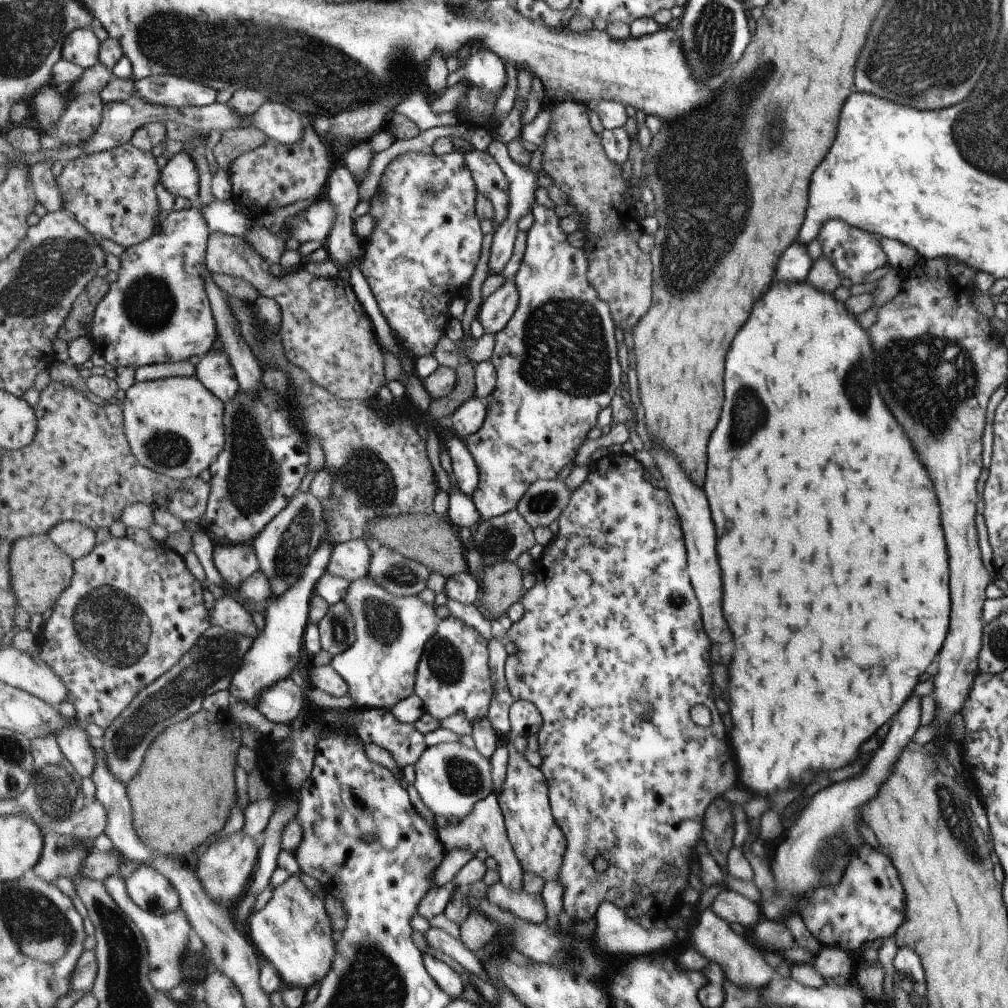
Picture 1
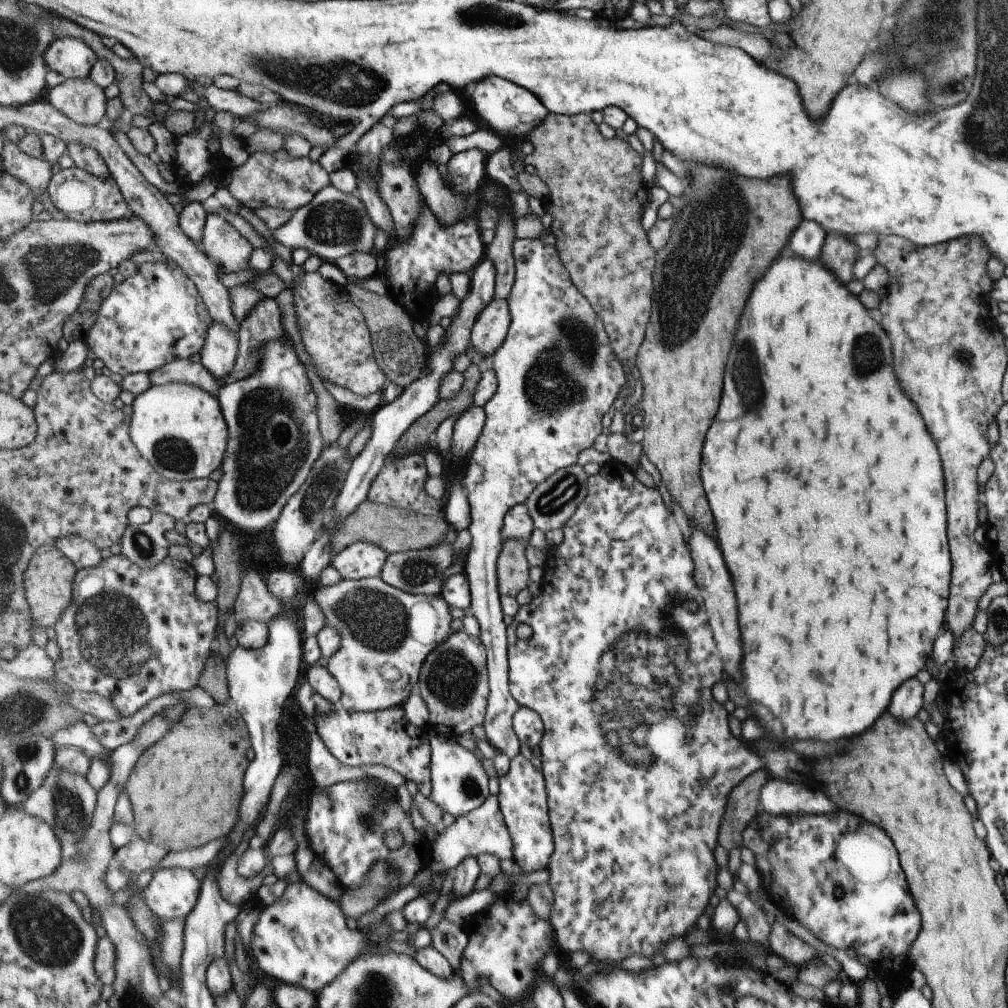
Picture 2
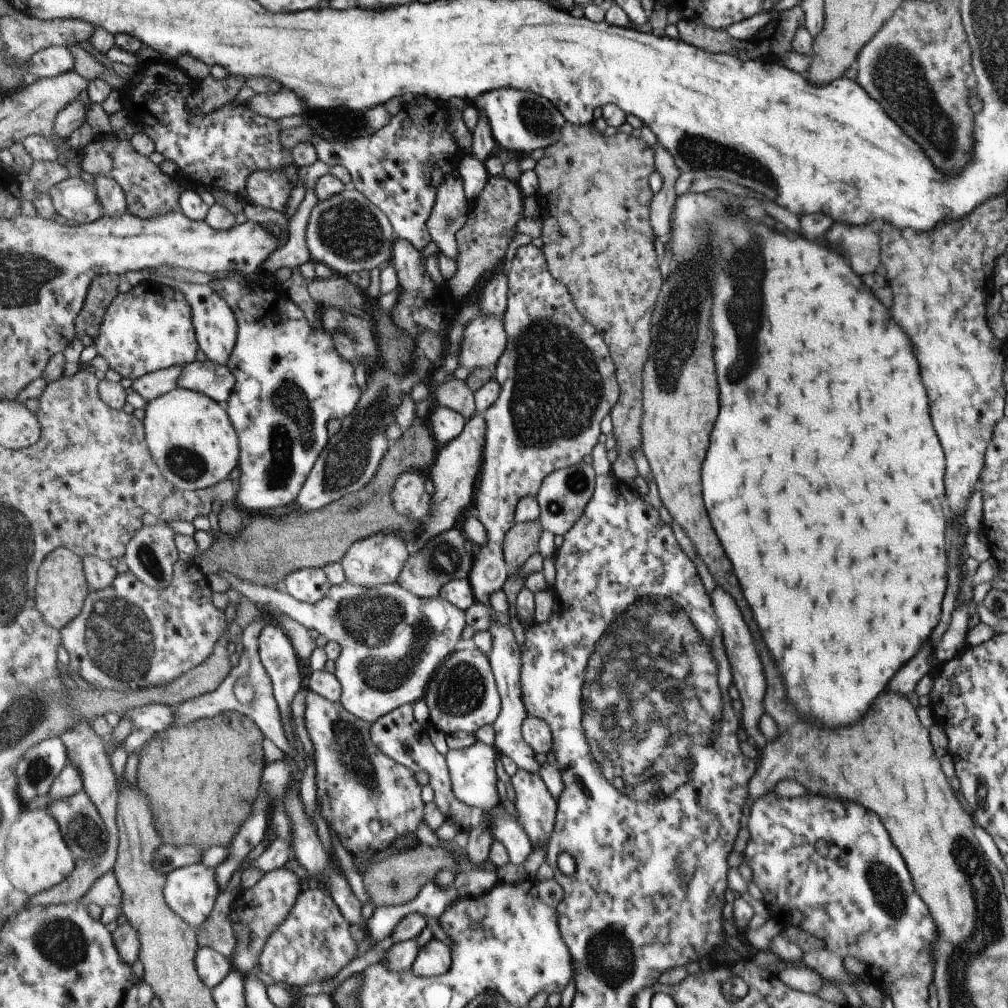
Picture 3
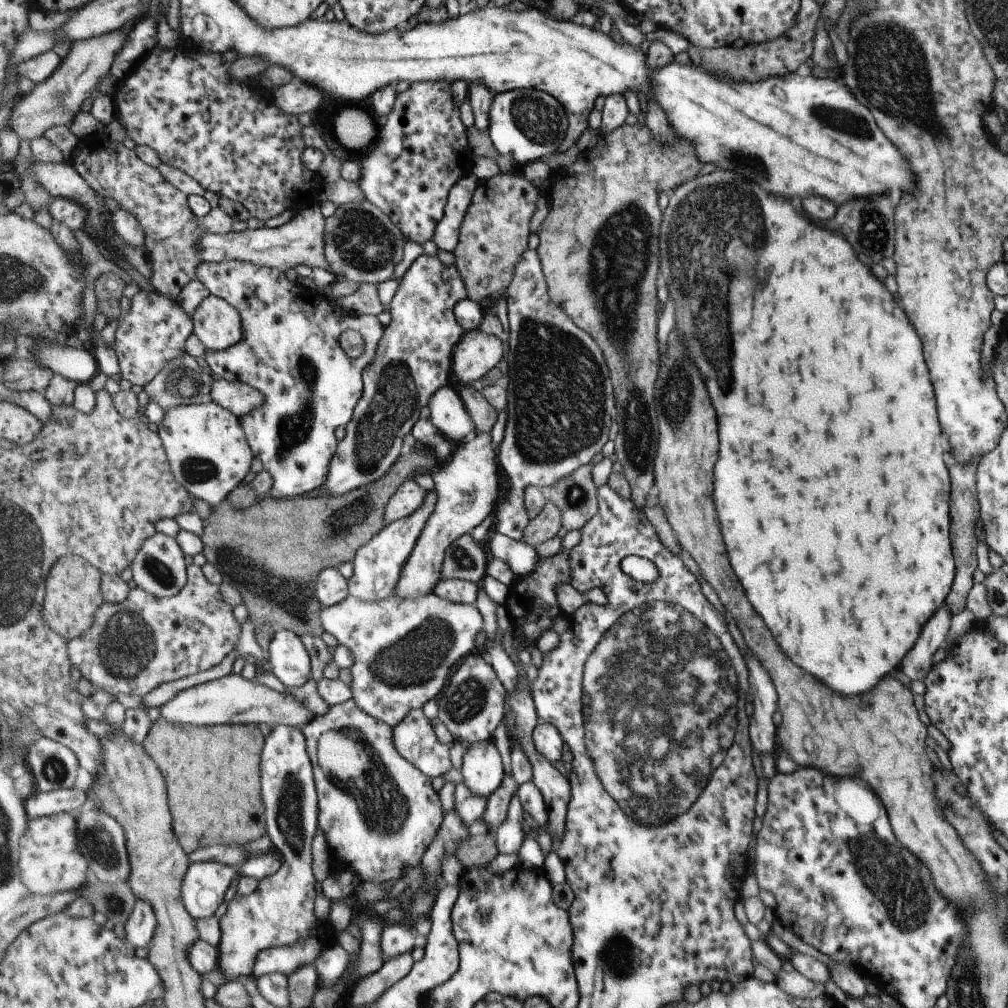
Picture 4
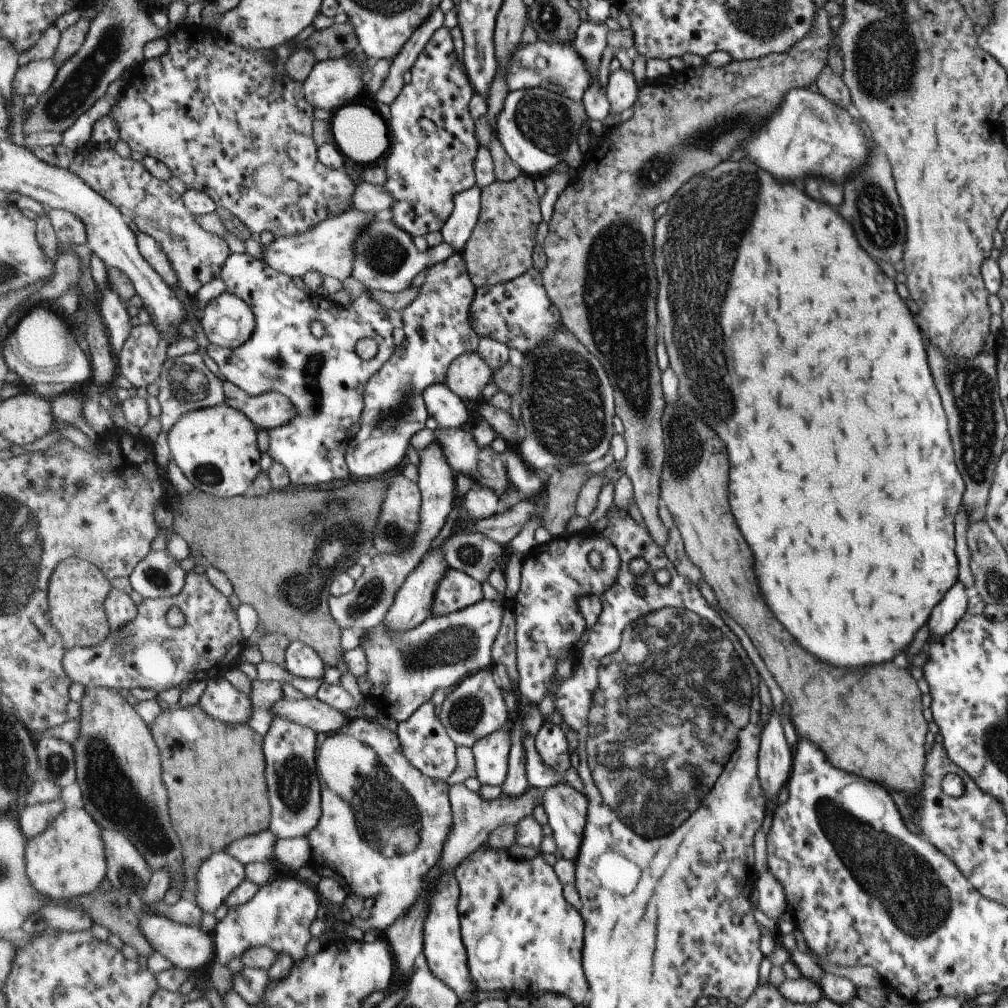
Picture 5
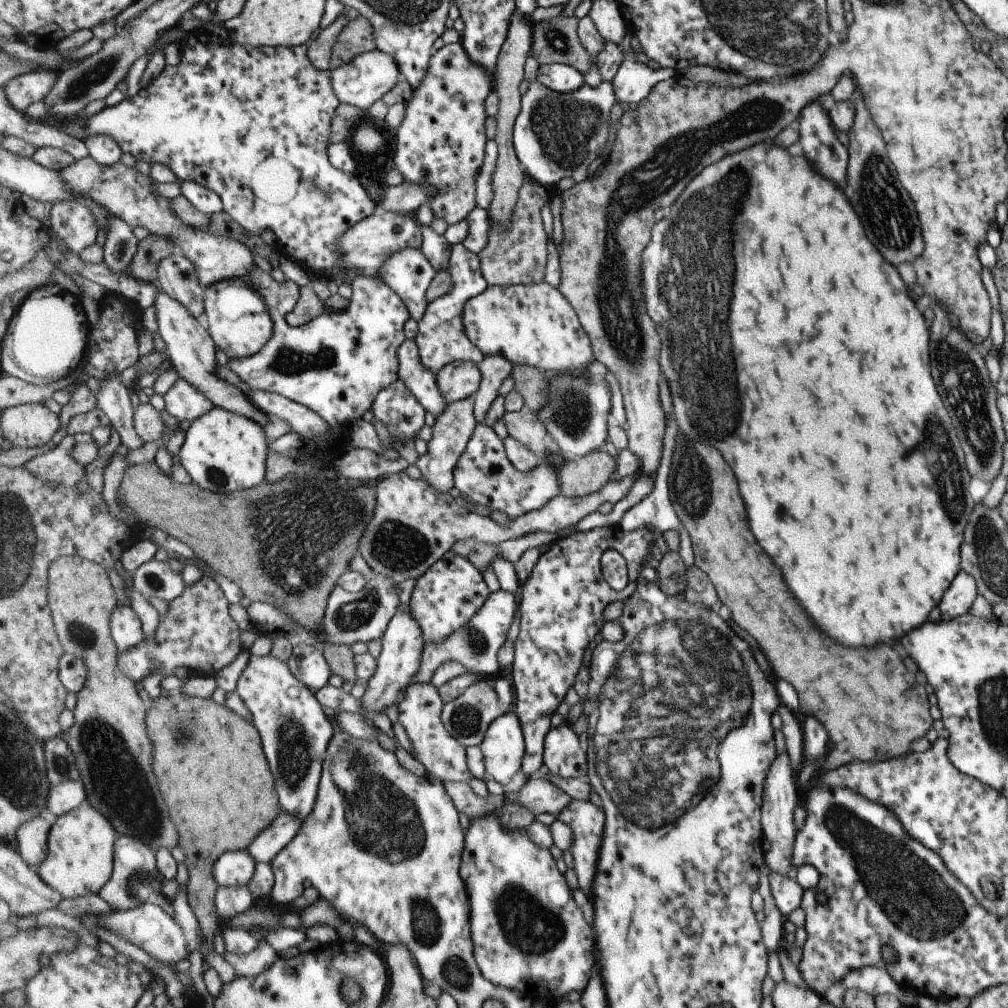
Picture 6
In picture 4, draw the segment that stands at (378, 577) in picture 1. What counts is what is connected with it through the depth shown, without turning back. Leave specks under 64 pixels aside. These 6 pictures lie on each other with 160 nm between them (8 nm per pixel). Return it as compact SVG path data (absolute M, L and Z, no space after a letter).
M467 533L446 552L443 579L463 579L481 585L487 572L490 554L486 542L479 542Z

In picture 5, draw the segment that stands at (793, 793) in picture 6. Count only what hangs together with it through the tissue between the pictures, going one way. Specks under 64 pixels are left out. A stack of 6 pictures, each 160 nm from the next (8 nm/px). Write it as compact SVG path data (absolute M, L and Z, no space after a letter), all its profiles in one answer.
M773 710L768 714L758 752L758 780L769 801L776 799L779 789L786 786L792 767L793 749L783 737L776 712Z

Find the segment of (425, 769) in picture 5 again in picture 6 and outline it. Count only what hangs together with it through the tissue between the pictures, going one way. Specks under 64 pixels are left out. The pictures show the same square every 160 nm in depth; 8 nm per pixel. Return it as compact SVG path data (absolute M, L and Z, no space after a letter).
M413 683L408 686L404 699L399 702L399 722L405 727L407 734L415 745L416 752L411 753L419 761L426 772L442 781L468 783L475 778L469 770L466 746L463 746L452 734L442 719L442 710L446 704L439 696L439 689L431 683Z

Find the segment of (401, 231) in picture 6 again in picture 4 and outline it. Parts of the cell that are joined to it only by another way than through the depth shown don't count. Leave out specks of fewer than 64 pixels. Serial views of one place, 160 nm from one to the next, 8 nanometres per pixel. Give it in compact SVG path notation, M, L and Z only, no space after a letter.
M319 201L312 207L295 213L287 223L274 229L262 226L258 229L246 229L240 232L231 231L224 235L205 231L198 245L204 262L222 263L239 259L283 272L291 268L295 270L299 265L320 267L327 271L332 268L326 251L326 218L319 209Z

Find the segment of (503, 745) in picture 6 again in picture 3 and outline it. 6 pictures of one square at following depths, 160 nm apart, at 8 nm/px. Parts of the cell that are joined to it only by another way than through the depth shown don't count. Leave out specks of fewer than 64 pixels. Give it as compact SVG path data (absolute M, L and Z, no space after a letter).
M477 740L470 747L449 750L445 755L450 768L451 780L458 799L472 806L478 813L491 811L502 801L502 789L497 776L497 759L501 756L495 746Z

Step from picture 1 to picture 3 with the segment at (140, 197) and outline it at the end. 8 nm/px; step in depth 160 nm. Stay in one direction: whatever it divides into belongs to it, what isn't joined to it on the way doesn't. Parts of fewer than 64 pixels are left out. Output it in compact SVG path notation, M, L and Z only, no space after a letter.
M80 177L55 184L49 192L58 214L80 224L94 223L106 212L98 197L98 189Z

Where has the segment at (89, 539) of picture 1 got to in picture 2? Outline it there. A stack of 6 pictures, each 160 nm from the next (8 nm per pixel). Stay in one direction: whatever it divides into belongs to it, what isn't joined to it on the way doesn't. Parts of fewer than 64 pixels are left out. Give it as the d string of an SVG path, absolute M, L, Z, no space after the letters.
M77 535L59 539L56 546L67 555L69 560L74 561L79 571L98 567L103 560L101 549L96 544Z

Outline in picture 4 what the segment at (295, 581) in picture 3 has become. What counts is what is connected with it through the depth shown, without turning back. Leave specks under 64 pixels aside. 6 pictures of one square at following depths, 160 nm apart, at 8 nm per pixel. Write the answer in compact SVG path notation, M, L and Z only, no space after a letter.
M338 567L321 570L317 579L314 596L320 598L322 606L335 606L350 595L349 579Z

